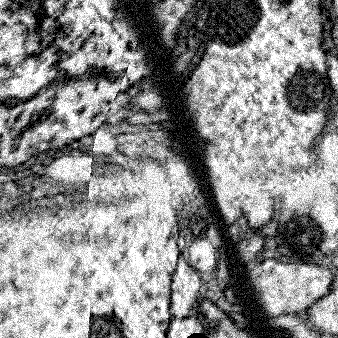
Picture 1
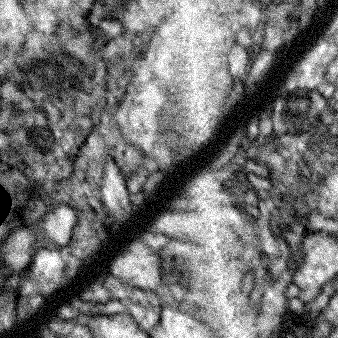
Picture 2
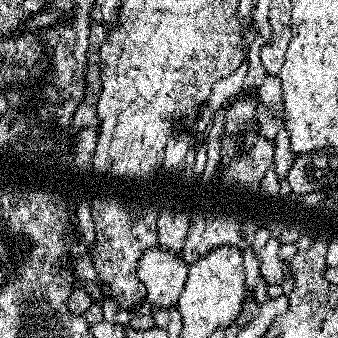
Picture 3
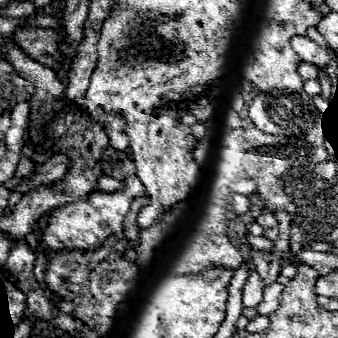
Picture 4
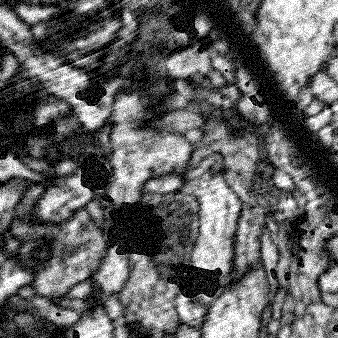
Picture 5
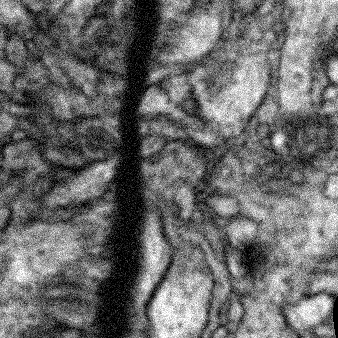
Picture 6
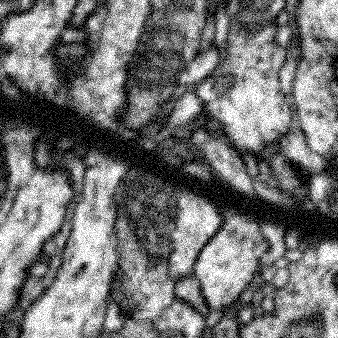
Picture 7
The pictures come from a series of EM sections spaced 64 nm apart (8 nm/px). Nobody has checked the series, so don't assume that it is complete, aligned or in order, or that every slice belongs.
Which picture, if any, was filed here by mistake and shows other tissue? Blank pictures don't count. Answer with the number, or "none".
1

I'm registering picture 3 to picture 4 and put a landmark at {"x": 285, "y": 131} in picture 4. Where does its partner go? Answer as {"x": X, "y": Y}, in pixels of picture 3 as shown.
{"x": 322, "y": 190}

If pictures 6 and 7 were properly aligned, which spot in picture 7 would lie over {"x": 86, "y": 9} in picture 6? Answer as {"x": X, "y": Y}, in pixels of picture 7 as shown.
{"x": 44, "y": 39}

